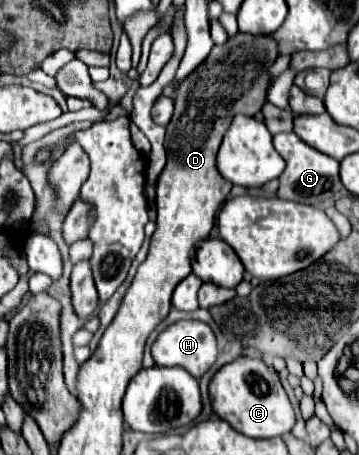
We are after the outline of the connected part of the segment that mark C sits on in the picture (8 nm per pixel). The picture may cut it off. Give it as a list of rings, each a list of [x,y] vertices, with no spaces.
[[[235,358],[235,362],[229,362],[227,366],[221,366],[215,376],[209,382],[209,398],[211,398],[211,408],[213,412],[231,424],[233,430],[237,430],[239,434],[245,434],[249,438],[275,438],[275,436],[283,436],[287,432],[291,432],[293,424],[295,424],[295,414],[293,414],[293,406],[279,382],[279,376],[273,368],[269,368],[261,358]]]

